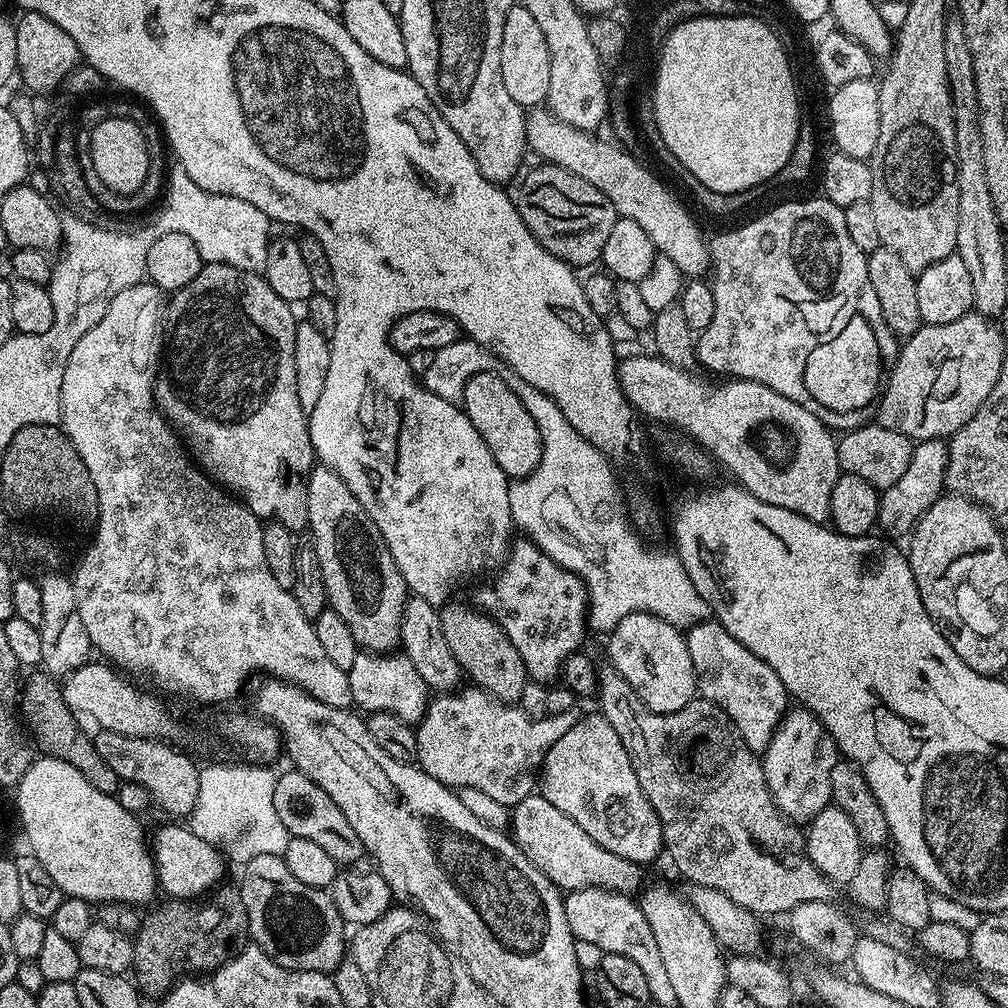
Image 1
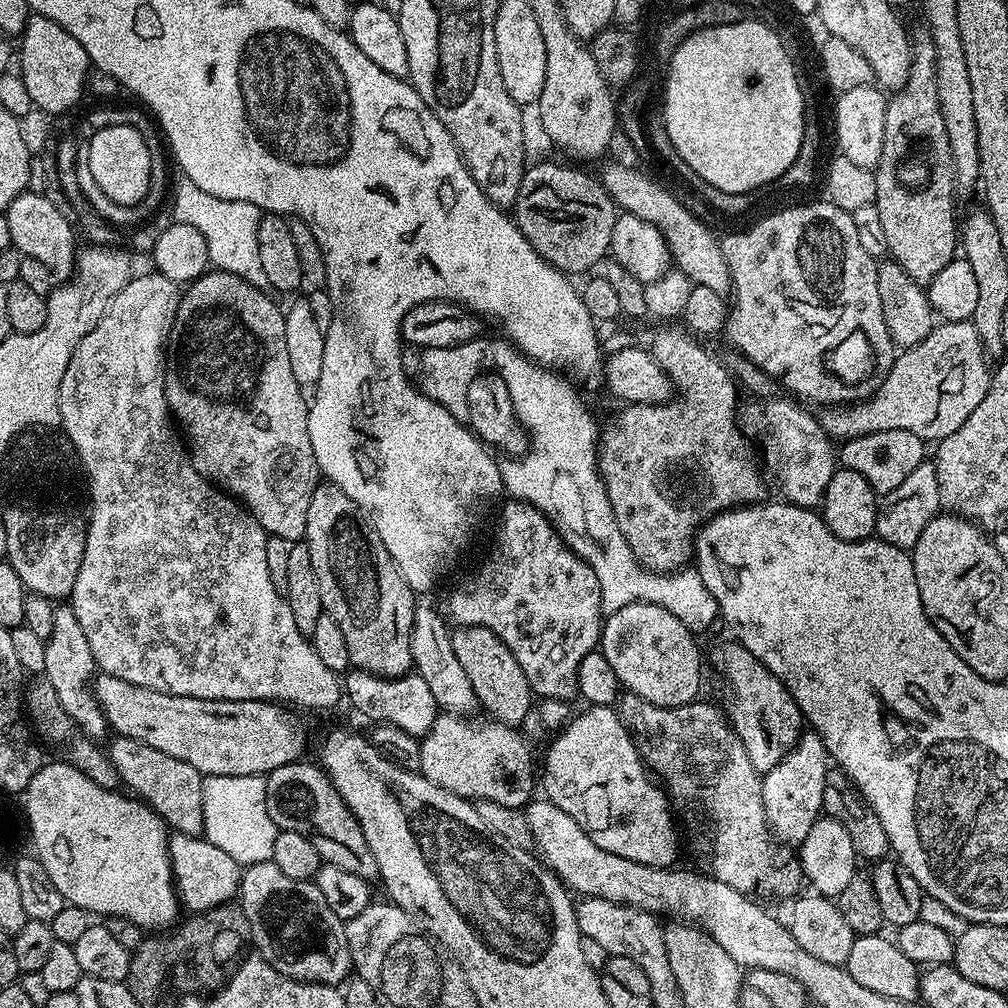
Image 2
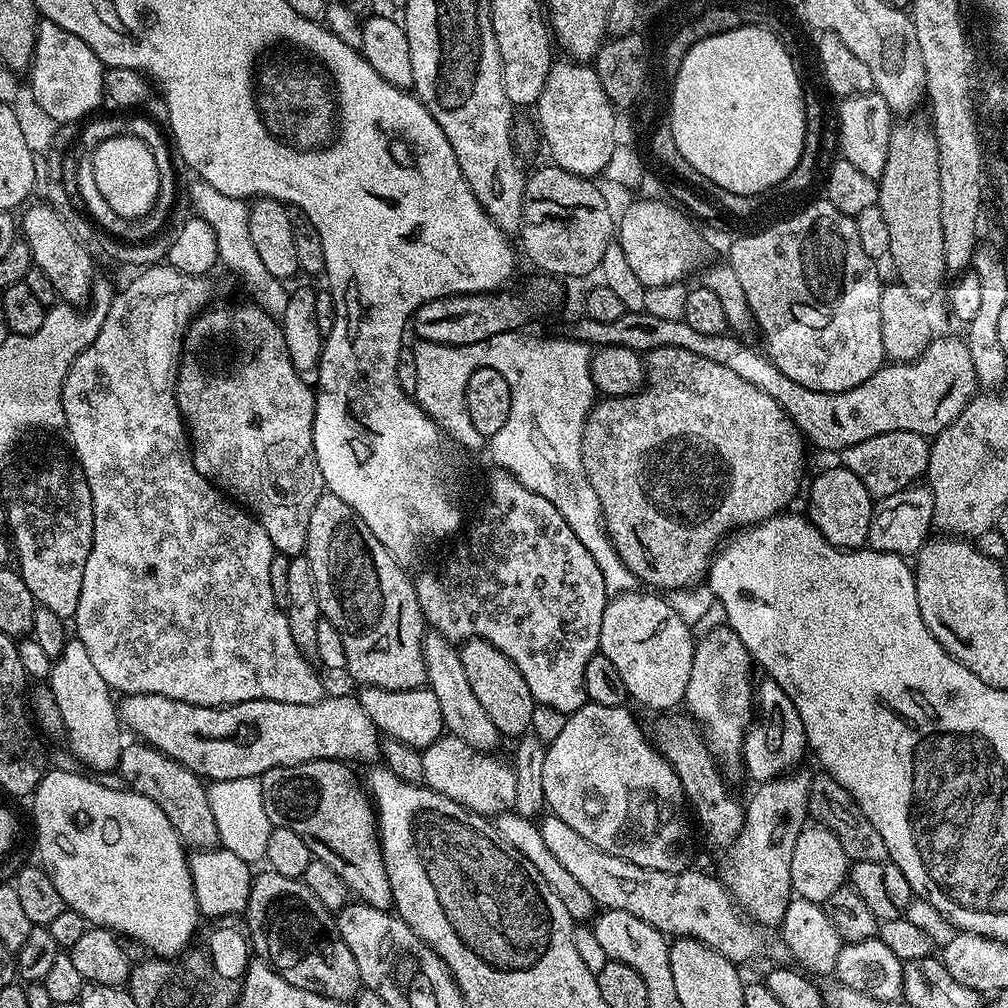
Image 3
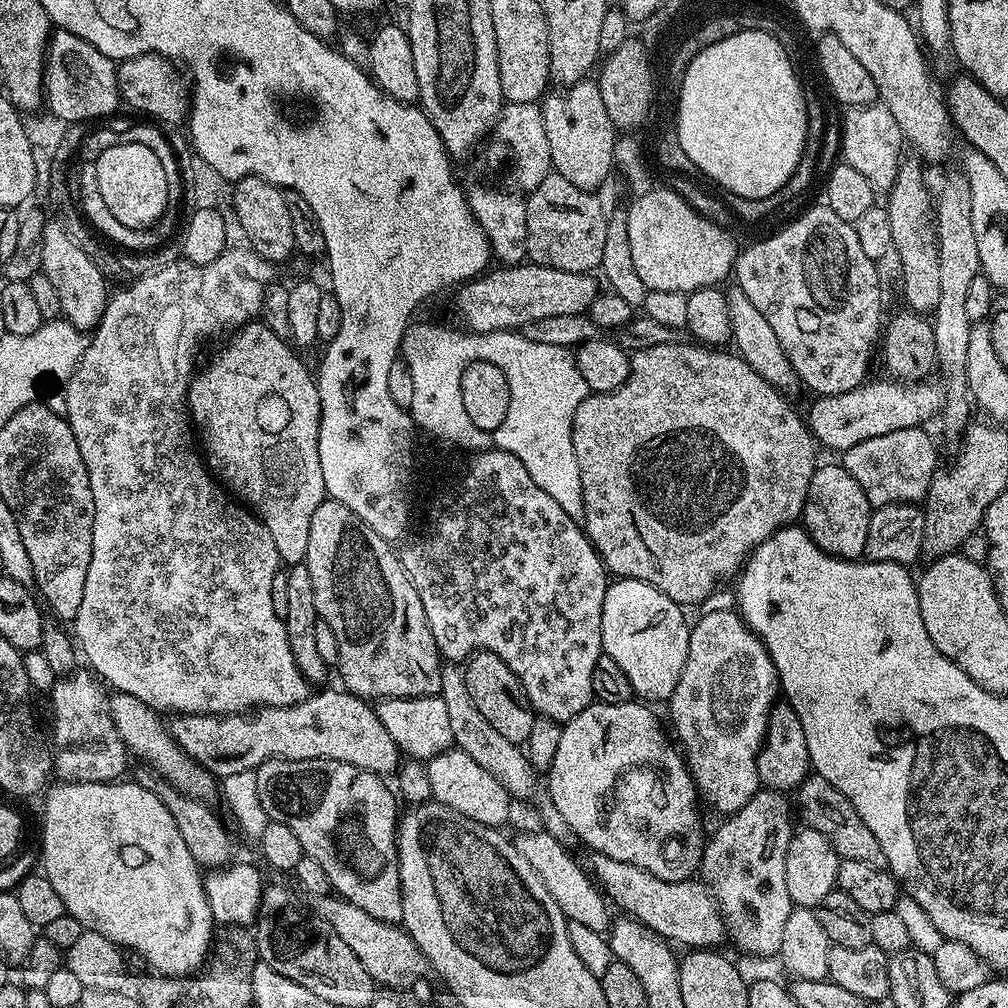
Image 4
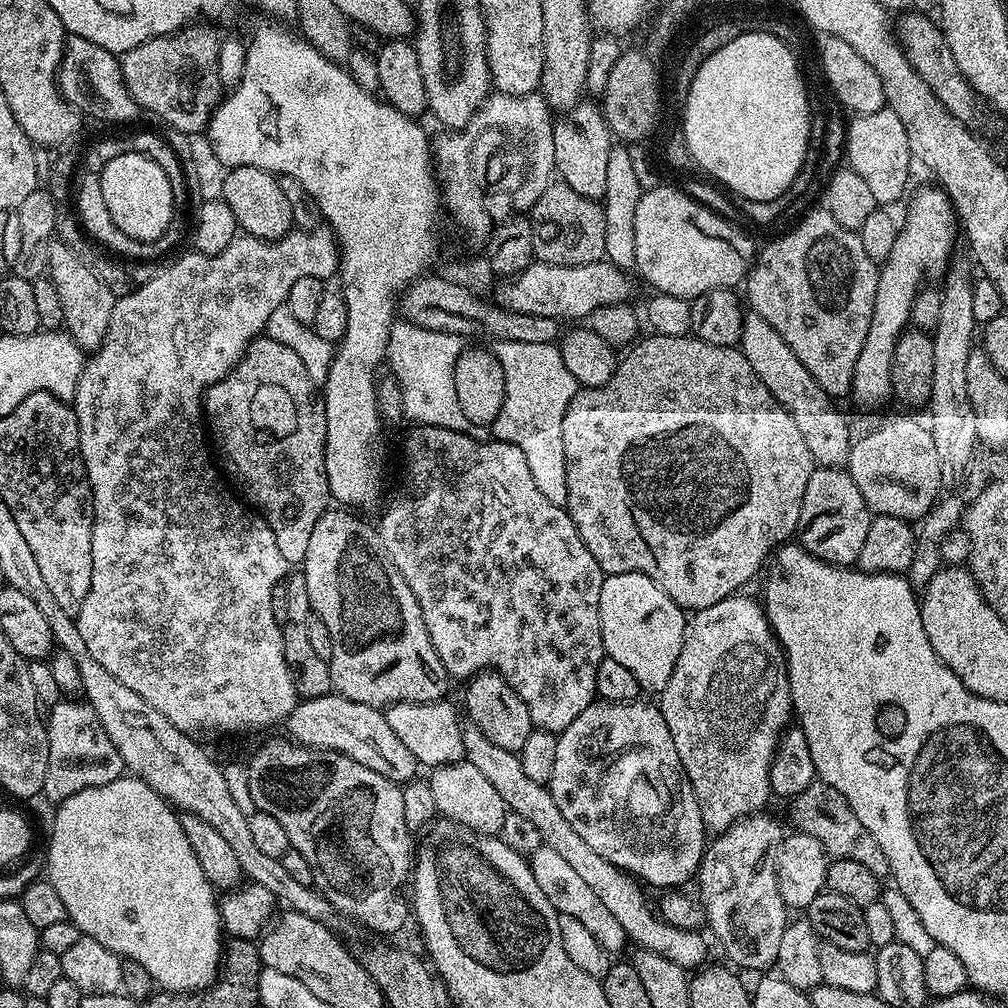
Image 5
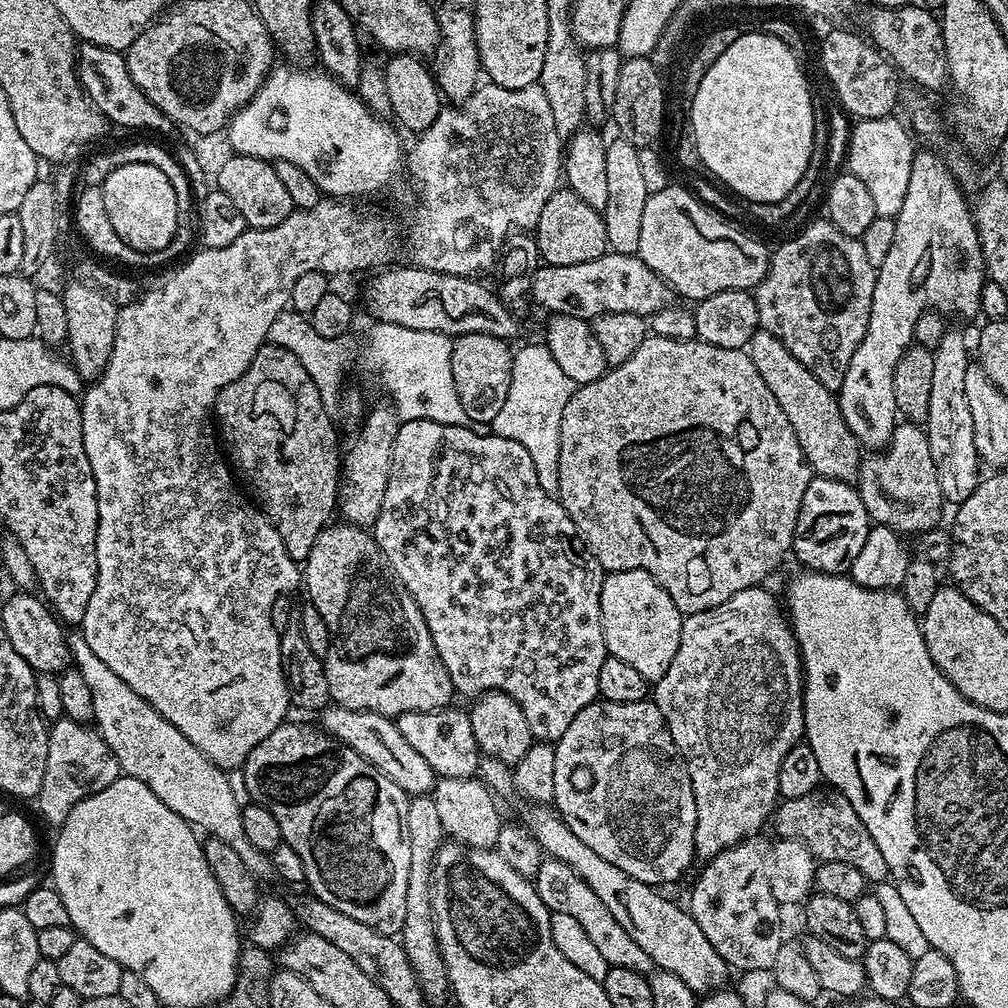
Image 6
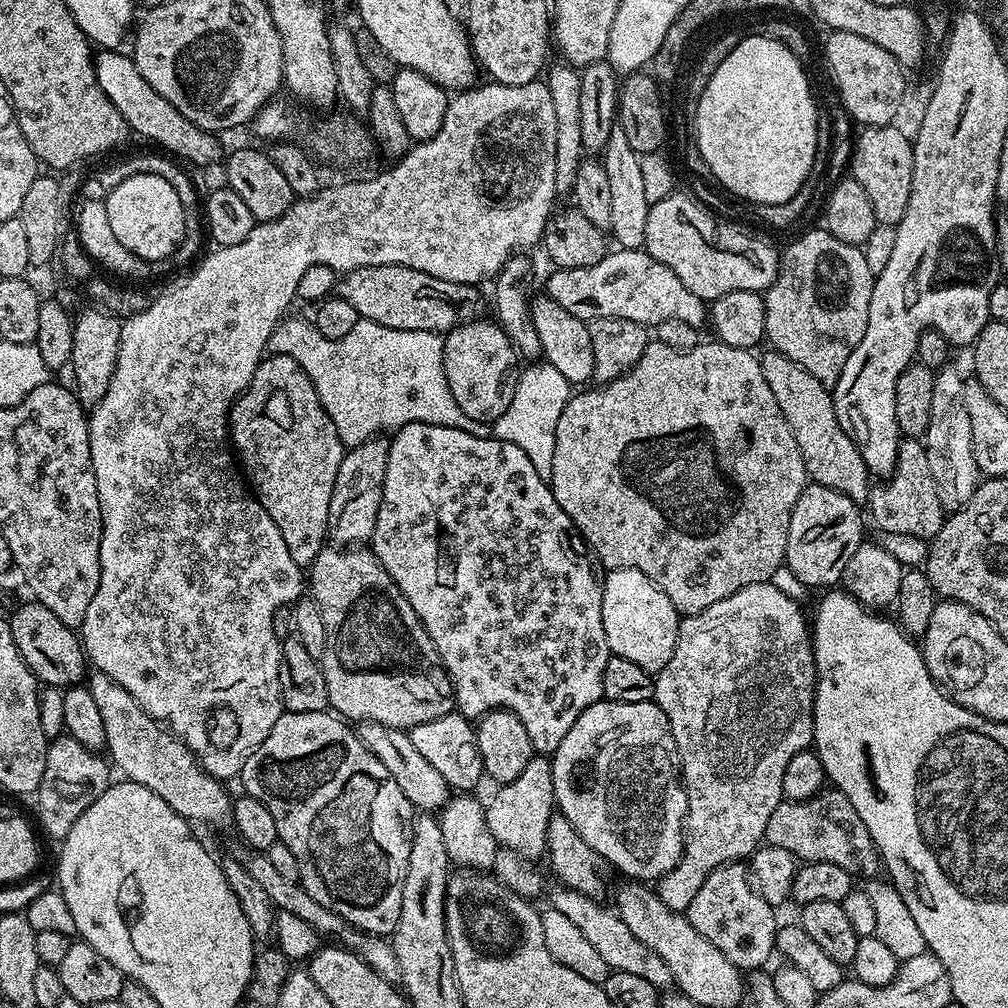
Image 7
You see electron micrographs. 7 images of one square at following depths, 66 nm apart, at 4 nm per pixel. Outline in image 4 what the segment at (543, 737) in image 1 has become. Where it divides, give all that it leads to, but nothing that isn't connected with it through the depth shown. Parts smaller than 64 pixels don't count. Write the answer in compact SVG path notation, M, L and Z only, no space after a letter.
M451 747L447 752L438 754L433 760L427 761L428 777L430 778L430 790L432 800L442 806L450 806L458 810L458 814L466 814L474 822L482 822L491 828L503 829L508 823L510 806L513 799L509 796L506 786L490 774L470 754L466 754L458 747Z

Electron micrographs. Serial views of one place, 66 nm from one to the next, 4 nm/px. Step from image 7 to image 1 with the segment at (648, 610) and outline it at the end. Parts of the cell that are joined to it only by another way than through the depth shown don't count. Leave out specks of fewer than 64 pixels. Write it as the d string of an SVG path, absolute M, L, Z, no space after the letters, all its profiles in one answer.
M631 612L626 618L622 618L622 622L618 622L618 626L613 632L607 633L606 640L608 640L608 656L612 659L609 660L611 667L616 668L618 674L622 674L622 678L626 678L626 682L630 682L634 694L638 694L638 698L642 698L642 702L650 710L655 712L682 710L682 706L697 699L698 689L694 662L690 662L688 641L681 629L675 628L673 624L654 614Z

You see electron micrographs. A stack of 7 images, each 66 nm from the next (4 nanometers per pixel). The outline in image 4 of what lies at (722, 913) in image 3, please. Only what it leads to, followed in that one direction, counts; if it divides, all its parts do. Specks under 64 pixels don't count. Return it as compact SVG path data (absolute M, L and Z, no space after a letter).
M592 852L590 858L591 875L605 897L624 911L621 913L645 924L669 944L685 944L683 947L688 950L712 950L720 946L720 943L725 943L724 920L720 917L720 907L707 884L696 878L666 882L638 866L630 866L630 862L606 858L606 854L601 852Z

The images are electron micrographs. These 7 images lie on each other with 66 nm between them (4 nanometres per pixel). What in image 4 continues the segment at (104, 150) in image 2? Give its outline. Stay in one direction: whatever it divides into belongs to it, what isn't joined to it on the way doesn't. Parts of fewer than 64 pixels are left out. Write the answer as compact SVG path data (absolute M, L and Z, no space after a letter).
M118 144L103 151L95 160L99 193L107 209L118 218L123 226L148 228L158 222L167 206L166 173L158 162L157 155L147 146L140 144Z

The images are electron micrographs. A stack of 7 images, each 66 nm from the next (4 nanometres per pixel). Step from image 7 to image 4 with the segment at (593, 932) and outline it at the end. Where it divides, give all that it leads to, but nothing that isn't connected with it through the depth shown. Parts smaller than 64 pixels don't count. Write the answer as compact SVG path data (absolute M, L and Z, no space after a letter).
M541 830L519 833L515 837L514 843L518 854L522 854L522 858L526 858L526 862L530 862L534 874L538 874L538 878L542 878L542 886L546 886L546 890L550 890L550 898L554 898L554 902L558 902L558 910L562 910L562 914L568 921L573 920L590 930L598 930L603 933L607 933L611 929L614 916L613 913L608 913L608 908L610 909L609 901L600 891L595 879L585 870L585 867L583 870L579 862L568 853L567 847L569 845L565 841L554 838L550 833Z

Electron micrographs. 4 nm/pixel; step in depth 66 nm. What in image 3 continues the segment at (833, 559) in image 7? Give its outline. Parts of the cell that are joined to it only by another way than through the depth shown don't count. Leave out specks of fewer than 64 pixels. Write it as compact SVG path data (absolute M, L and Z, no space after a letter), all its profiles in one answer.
M835 466L836 468L828 468L825 472L820 472L811 480L806 488L806 496L808 492L808 509L806 515L812 524L822 534L822 538L826 538L826 542L830 542L835 548L845 550L855 550L863 548L868 543L868 531L870 530L870 514L872 513L873 498L866 490L866 486L862 486L862 482L858 482L858 478L854 474L850 474L850 470L843 466Z

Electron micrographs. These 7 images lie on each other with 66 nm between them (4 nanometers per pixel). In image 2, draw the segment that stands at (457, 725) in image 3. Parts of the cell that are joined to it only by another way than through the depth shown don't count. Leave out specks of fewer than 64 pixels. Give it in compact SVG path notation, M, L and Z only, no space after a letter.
M424 602L417 603L414 626L410 634L412 667L415 675L422 677L426 686L430 686L434 693L434 702L441 713L471 717L472 711L477 711L478 708L474 686L470 686L470 677L466 675L466 670L454 654L449 621L437 609L436 612Z

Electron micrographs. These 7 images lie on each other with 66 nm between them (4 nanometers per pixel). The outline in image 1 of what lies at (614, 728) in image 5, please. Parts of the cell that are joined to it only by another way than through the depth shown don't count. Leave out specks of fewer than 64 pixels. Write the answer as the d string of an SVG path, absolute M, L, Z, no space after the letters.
M593 714L593 716L585 715L574 726L570 726L570 730L566 730L566 734L562 734L562 738L558 738L558 742L554 742L554 746L550 746L542 765L542 771L538 776L538 788L546 798L546 802L550 802L553 806L558 806L558 810L562 810L562 814L566 814L566 818L574 818L574 822L578 822L578 826L582 826L582 830L586 830L586 834L590 834L590 838L594 838L594 842L598 842L598 846L610 850L610 854L618 854L618 858L626 858L630 862L641 866L648 866L648 863L656 855L661 855L664 839L662 838L662 826L658 822L658 814L654 812L654 806L650 806L642 786L638 786L638 774L634 774L634 766L618 738L618 734L614 734L614 726L610 726L610 722L606 722L604 716L599 714Z

